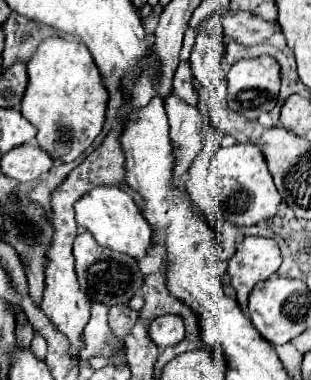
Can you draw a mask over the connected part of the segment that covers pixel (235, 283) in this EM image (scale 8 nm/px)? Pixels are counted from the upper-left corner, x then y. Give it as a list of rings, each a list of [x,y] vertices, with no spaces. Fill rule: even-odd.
[[[246,237],[236,247],[236,255],[228,261],[230,285],[242,309],[248,305],[248,295],[258,281],[268,279],[282,263],[276,241],[264,237]]]

